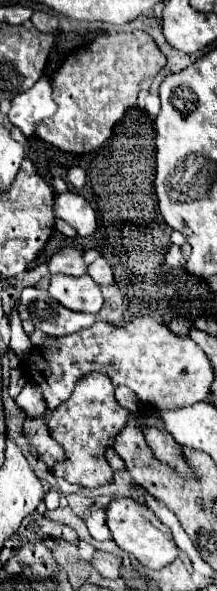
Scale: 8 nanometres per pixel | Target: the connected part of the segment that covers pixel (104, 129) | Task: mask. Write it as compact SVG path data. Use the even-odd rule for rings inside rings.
M145 31L109 33L93 39L87 47L69 55L53 75L53 99L59 109L51 119L35 125L35 135L67 153L85 155L97 151L113 135L117 121L131 107L137 107L139 91L149 89L165 63L163 53Z

